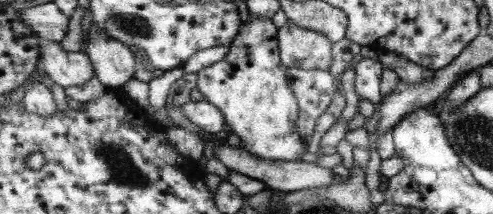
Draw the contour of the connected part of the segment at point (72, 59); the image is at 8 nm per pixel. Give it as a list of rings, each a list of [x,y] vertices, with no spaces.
[[[46,40],[39,50],[43,71],[63,88],[84,86],[95,73],[84,52],[62,50],[60,41]]]

